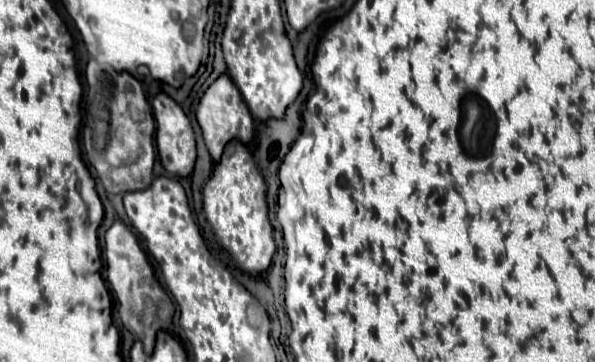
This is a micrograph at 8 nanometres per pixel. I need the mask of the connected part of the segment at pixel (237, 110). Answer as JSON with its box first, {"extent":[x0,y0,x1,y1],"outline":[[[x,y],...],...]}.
{"extent":[196,74,254,162],"outline":[[[222,74],[202,96],[198,108],[196,108],[196,118],[200,122],[202,134],[204,134],[204,142],[208,146],[210,156],[214,158],[214,162],[220,160],[224,146],[238,138],[240,142],[248,144],[254,136],[254,120],[250,110],[246,108],[246,102],[242,100],[242,96],[238,96],[238,88],[234,88],[234,82],[230,80],[228,74]]]}

